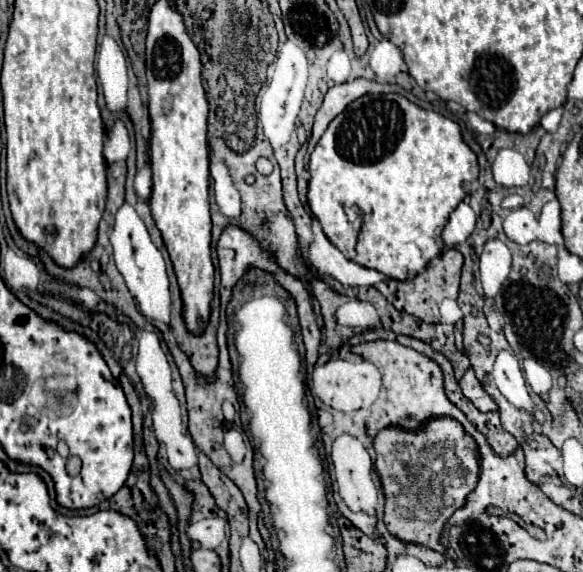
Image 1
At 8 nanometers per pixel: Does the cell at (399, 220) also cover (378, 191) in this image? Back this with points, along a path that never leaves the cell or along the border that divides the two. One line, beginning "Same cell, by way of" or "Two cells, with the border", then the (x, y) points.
Same cell, by way of (395, 215), (391, 195)

